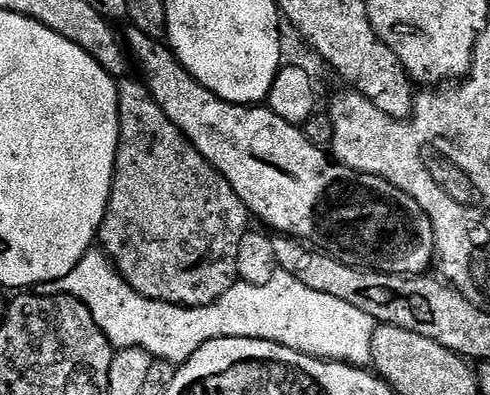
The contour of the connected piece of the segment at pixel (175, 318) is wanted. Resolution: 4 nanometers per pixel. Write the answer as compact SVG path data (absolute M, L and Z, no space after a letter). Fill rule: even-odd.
M91 248L89 253L83 255L80 263L64 275L64 279L53 282L53 292L58 295L79 297L92 311L92 319L104 331L104 335L114 346L115 350L127 349L130 346L141 346L157 360L182 364L204 342L221 337L243 337L244 339L260 339L276 343L279 349L300 351L309 357L318 357L322 361L345 361L347 365L366 367L370 365L370 343L374 334L376 323L364 311L352 307L352 303L343 303L333 295L324 295L324 291L312 291L312 287L304 287L300 279L292 279L292 275L276 269L268 283L259 285L243 285L235 283L231 289L212 304L198 305L188 308L183 305L169 304L167 301L148 299L140 295L118 274L110 258L102 252L101 248Z

